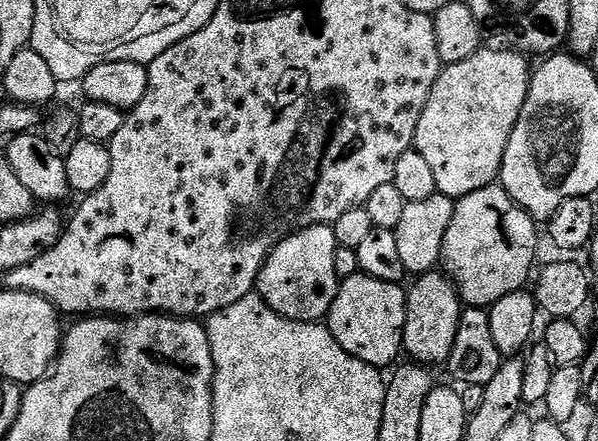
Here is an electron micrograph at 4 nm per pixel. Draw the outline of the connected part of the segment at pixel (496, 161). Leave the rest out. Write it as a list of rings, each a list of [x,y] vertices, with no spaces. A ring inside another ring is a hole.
[[[488,48],[486,58],[477,58],[473,54],[468,56],[468,60],[449,63],[436,80],[431,94],[426,96],[422,103],[421,114],[428,118],[428,122],[436,124],[428,132],[424,151],[432,156],[427,160],[428,164],[432,164],[432,172],[436,172],[434,185],[437,193],[448,192],[448,197],[455,200],[491,185],[501,175],[506,145],[518,122],[520,112],[524,108],[524,100],[530,91],[532,68],[524,68],[524,76],[518,76],[516,74],[518,70],[514,68],[514,64],[504,66],[500,60],[494,62],[494,58],[496,58],[496,48]],[[444,180],[468,180],[468,184],[464,184],[464,186],[448,184],[446,186]]]

